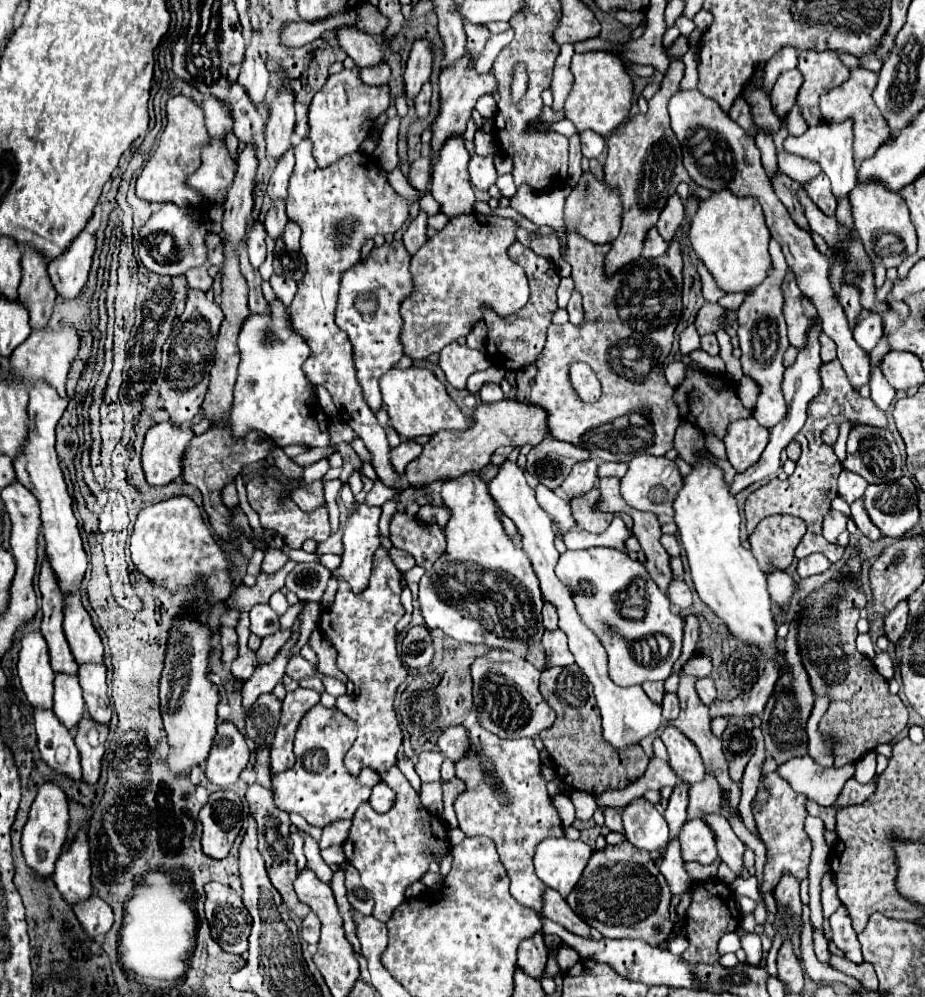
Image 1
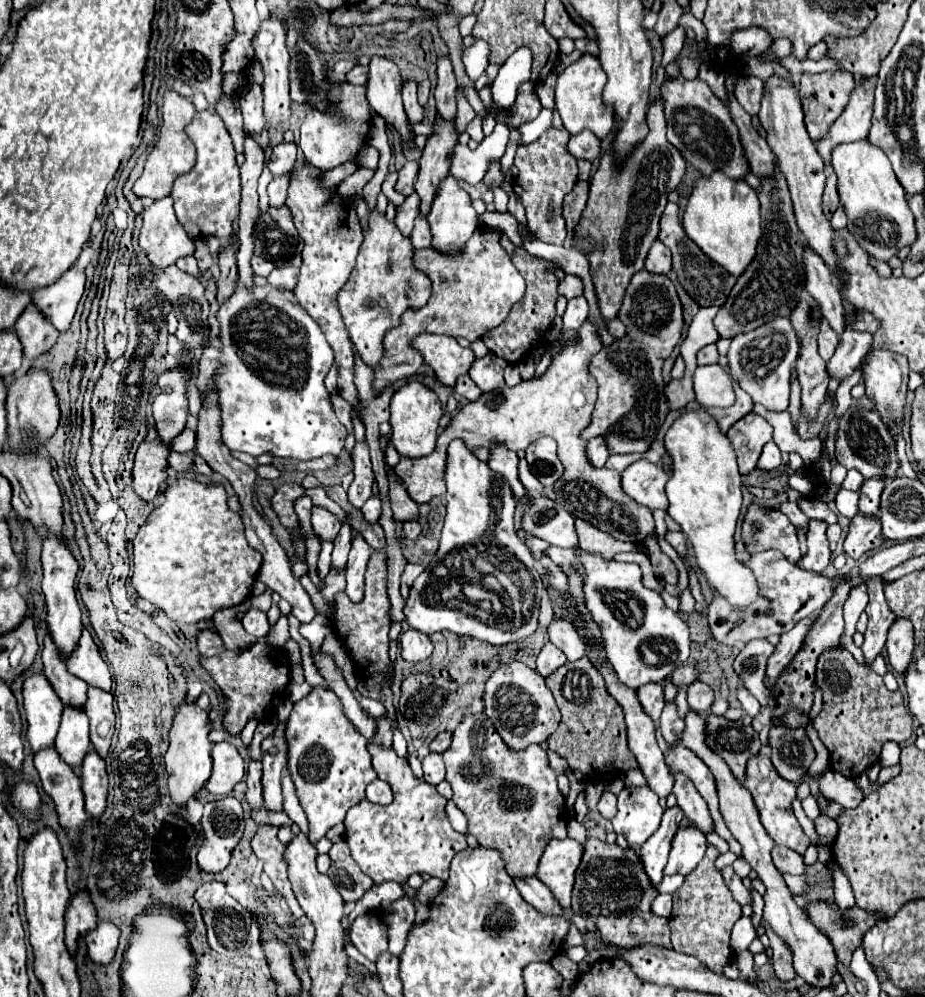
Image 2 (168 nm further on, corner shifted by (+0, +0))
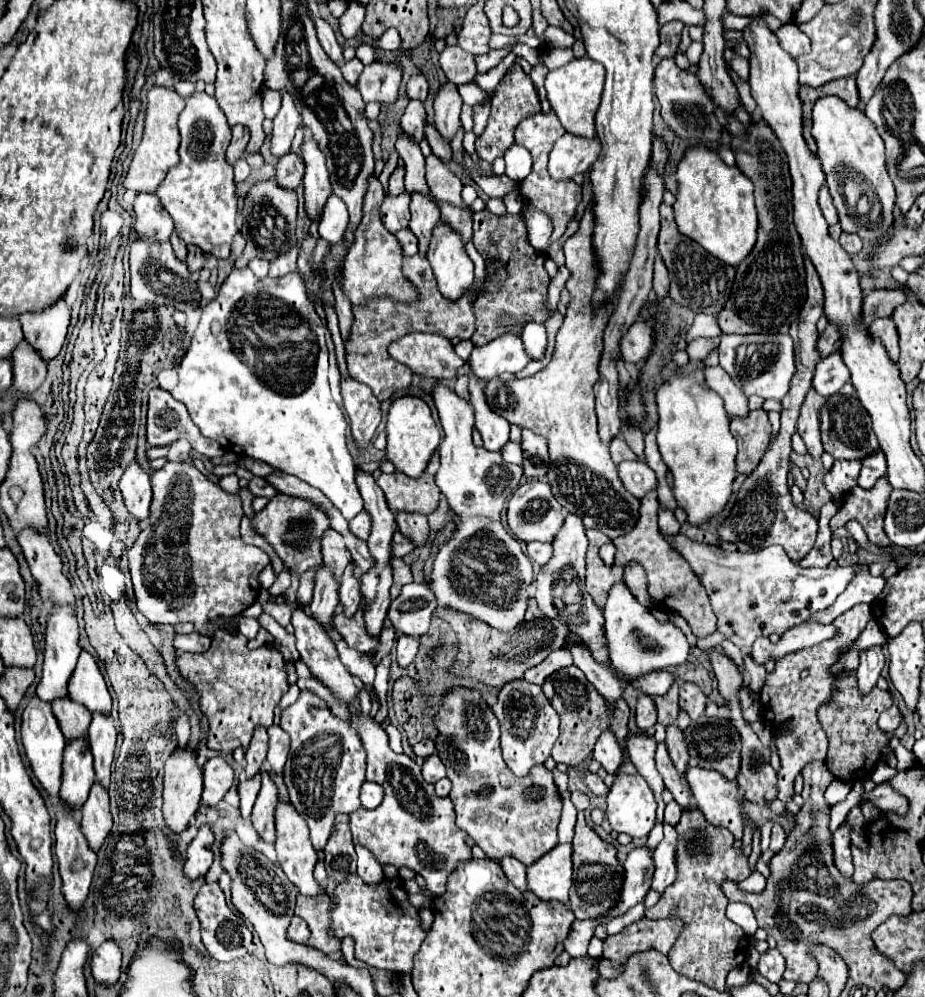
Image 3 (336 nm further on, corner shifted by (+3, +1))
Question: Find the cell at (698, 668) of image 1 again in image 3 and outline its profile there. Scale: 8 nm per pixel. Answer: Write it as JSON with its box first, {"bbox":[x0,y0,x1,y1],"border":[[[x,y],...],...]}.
{"bbox":[634,670,676,696],"border":[[[662,670],[662,672],[652,672],[652,674],[646,674],[644,678],[640,678],[634,686],[644,692],[644,694],[650,694],[650,696],[660,696],[660,694],[666,694],[666,690],[670,690],[670,686],[674,684],[676,676],[668,670]]]}

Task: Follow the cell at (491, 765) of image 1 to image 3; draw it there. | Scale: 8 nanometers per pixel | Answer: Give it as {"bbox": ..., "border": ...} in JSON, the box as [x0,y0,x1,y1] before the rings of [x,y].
{"bbox":[436,688,562,866],"border":[[[454,688],[452,692],[448,692],[438,712],[436,728],[440,732],[440,738],[436,738],[436,752],[442,758],[446,774],[452,782],[450,800],[456,808],[456,824],[464,832],[468,832],[468,836],[486,852],[486,856],[498,860],[510,854],[512,858],[518,858],[524,866],[530,866],[548,850],[552,850],[558,844],[558,822],[562,812],[562,798],[554,784],[552,772],[542,764],[534,766],[534,770],[530,770],[526,778],[514,776],[514,772],[502,760],[498,742],[498,720],[492,714],[490,706],[482,700],[482,696],[470,688]]]}

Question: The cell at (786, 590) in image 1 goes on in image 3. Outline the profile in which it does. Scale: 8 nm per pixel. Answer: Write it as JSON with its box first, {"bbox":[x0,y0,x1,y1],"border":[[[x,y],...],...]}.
{"bbox":[672,536,864,650],"border":[[[674,536],[672,546],[688,560],[690,568],[700,578],[706,594],[710,596],[714,614],[718,618],[718,632],[742,650],[750,650],[754,640],[772,632],[784,634],[786,630],[804,622],[810,614],[828,608],[850,578],[858,574],[864,564],[828,566],[828,568],[802,568],[790,562],[782,546],[768,546],[758,552],[726,552],[718,546],[690,542],[684,536]]]}

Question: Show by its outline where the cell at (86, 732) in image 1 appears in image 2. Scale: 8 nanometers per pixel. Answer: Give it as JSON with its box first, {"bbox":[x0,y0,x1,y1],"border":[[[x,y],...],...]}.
{"bbox":[81,751,107,819],"border":[[[89,751],[81,769],[81,787],[85,795],[85,811],[97,819],[105,813],[107,807],[107,769],[105,761]]]}

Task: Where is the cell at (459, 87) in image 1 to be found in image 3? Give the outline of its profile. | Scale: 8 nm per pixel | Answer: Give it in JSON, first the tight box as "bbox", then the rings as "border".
{"bbox":[408,194,440,254],"border":[[[410,194],[410,200],[412,200],[410,202],[412,220],[410,220],[408,228],[418,238],[420,254],[426,254],[428,242],[430,242],[430,236],[432,236],[432,228],[440,220],[440,208],[430,194]]]}

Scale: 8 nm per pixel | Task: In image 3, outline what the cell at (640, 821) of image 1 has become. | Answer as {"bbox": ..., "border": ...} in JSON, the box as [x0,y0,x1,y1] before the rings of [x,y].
{"bbox":[606,774,656,838],"border":[[[640,774],[616,776],[606,804],[606,818],[616,832],[646,838],[656,824],[656,800]]]}

